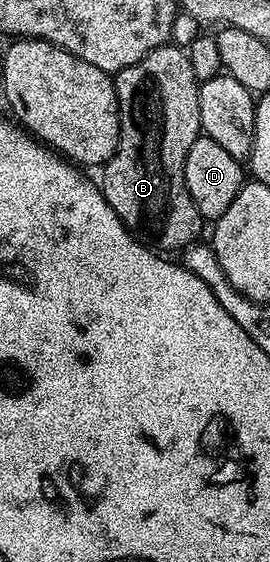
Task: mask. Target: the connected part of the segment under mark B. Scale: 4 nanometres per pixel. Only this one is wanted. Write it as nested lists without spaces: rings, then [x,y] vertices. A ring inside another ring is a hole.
[[[174,45],[153,49],[148,55],[141,57],[141,61],[114,72],[113,78],[120,106],[119,144],[111,160],[101,168],[101,190],[105,201],[127,226],[128,231],[146,237],[156,248],[164,252],[186,249],[198,240],[195,238],[202,233],[205,226],[202,213],[197,209],[197,205],[193,205],[193,197],[189,197],[187,186],[183,184],[185,157],[193,141],[201,134],[200,80],[195,78],[186,50]],[[138,91],[156,91],[163,107],[127,107],[138,101]]]

